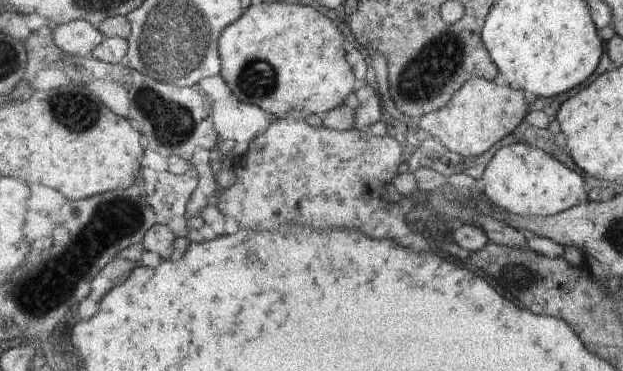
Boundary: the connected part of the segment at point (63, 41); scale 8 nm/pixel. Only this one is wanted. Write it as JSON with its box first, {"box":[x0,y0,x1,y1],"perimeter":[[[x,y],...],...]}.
{"box":[53,20,107,57],"perimeter":[[[74,20],[61,26],[53,26],[56,45],[67,54],[91,57],[92,51],[104,43],[107,37],[88,20]]]}

